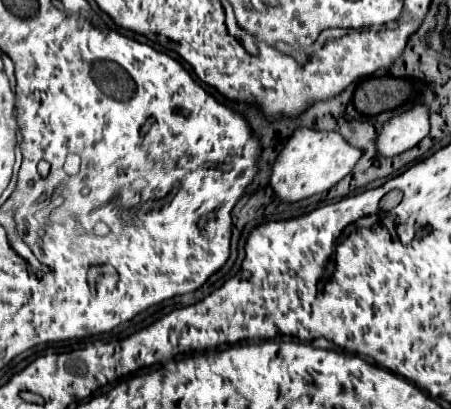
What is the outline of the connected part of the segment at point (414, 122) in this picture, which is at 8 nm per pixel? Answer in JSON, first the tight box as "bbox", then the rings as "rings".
{"bbox":[375,104,429,158],"rings":[[[413,104],[411,108],[393,114],[377,132],[375,148],[381,156],[393,158],[415,144],[419,144],[429,134],[429,106],[427,104]]]}

